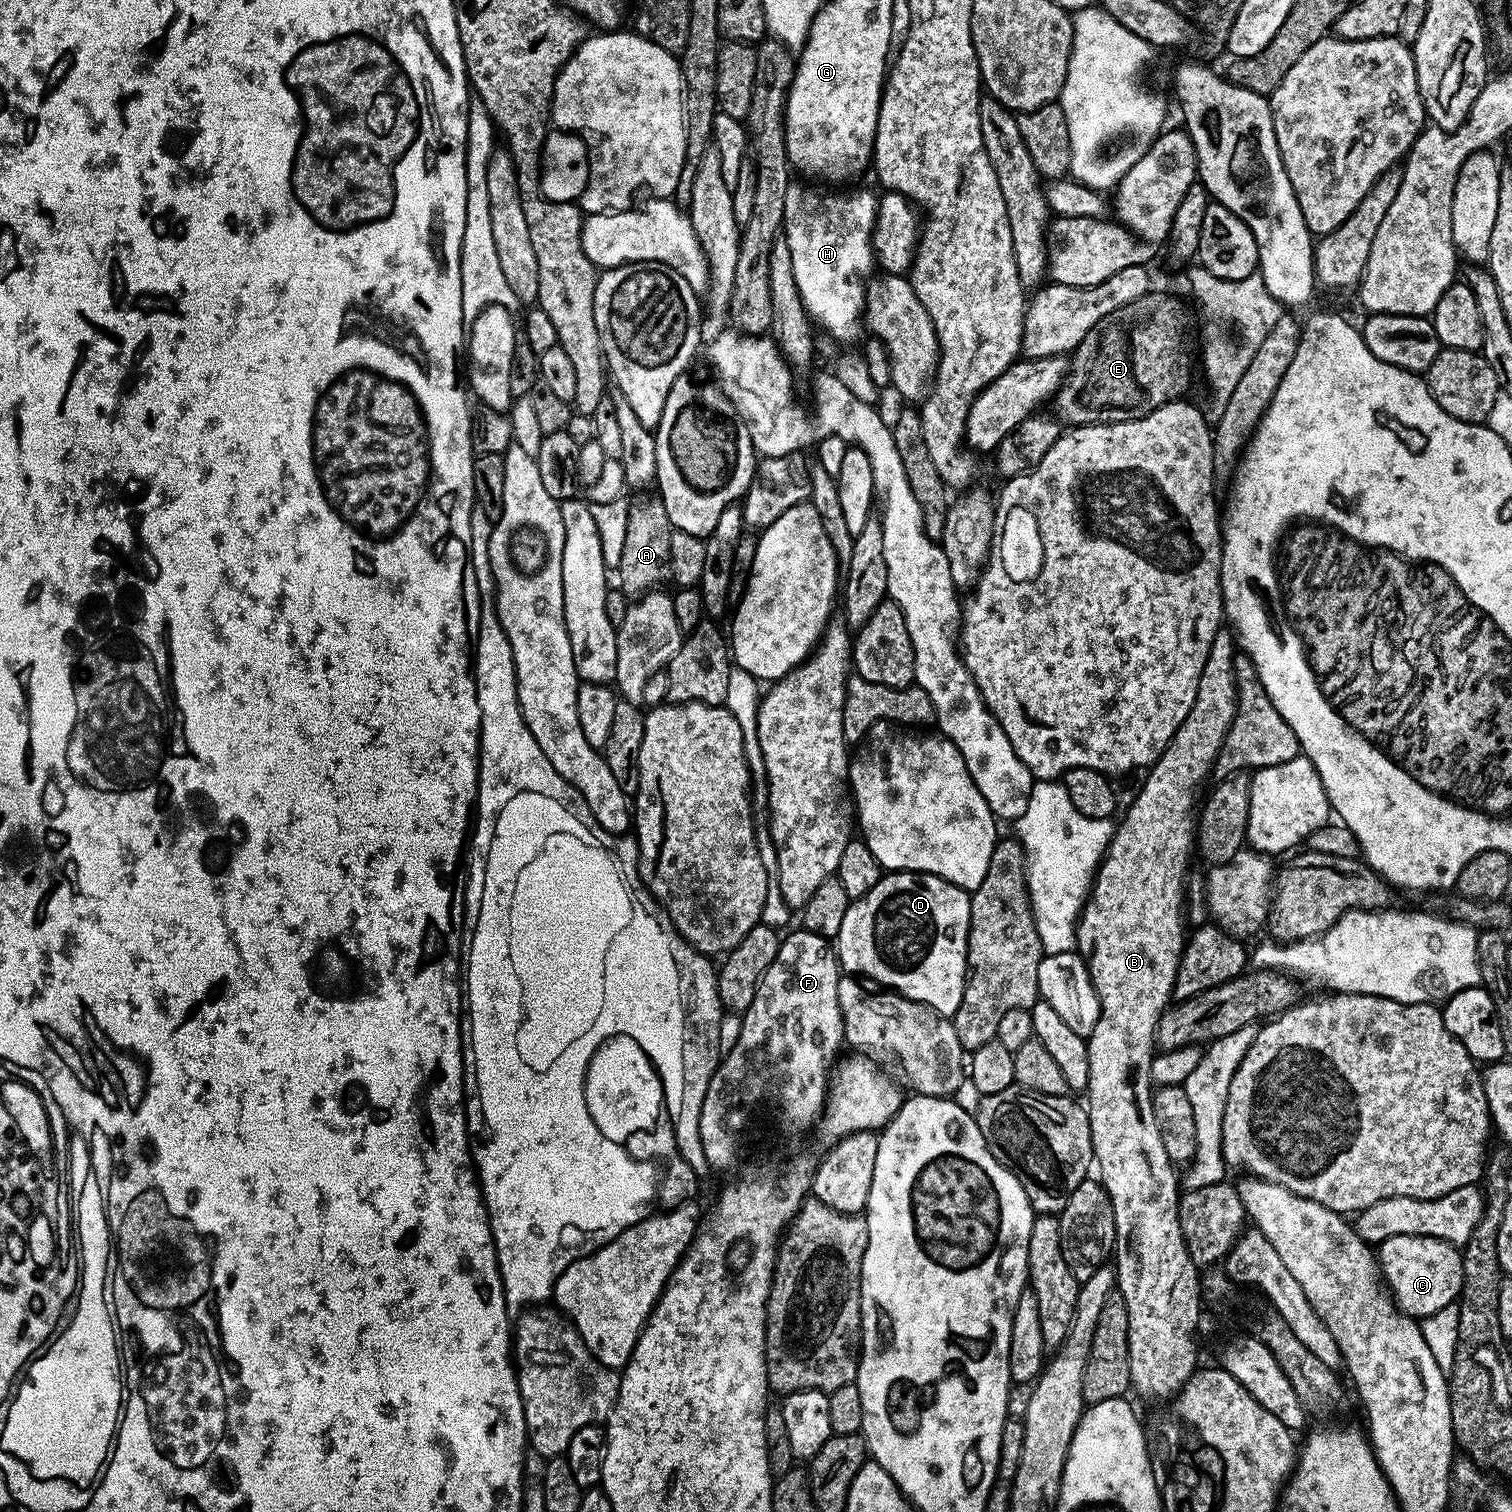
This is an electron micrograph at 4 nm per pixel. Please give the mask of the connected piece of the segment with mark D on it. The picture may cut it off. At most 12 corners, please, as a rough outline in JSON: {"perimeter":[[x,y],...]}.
{"perimeter":[[888,872],[834,937],[848,974],[955,1016],[971,895]]}

